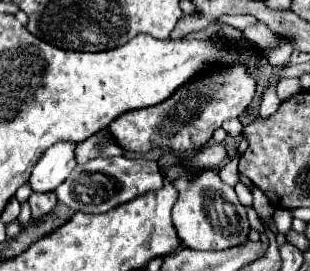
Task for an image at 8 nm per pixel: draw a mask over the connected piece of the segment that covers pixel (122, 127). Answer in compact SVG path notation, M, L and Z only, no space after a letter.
M232 69L232 73L224 73L224 77L204 77L204 81L192 81L192 85L184 85L176 97L164 101L164 105L156 105L156 109L140 109L140 113L124 113L120 119L112 121L110 135L114 141L132 153L148 153L158 147L168 147L172 151L198 151L202 149L212 133L222 127L226 119L238 117L252 101L256 93L256 69Z

